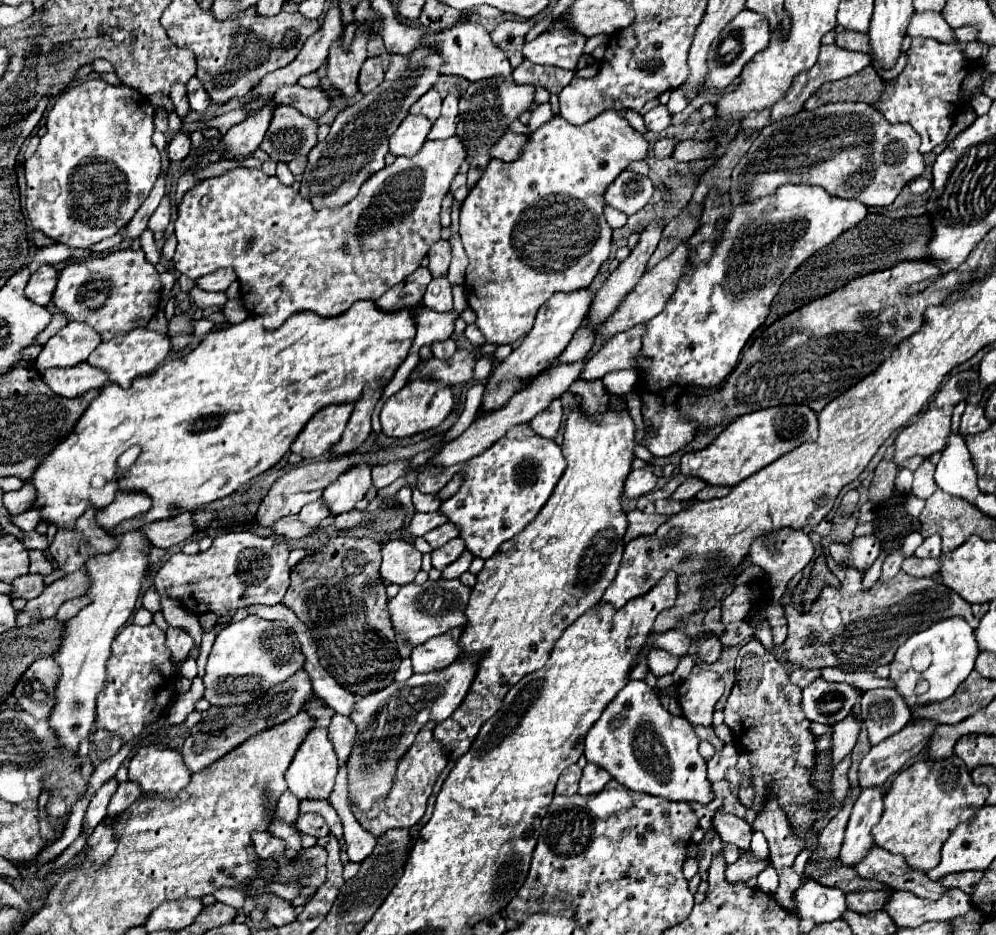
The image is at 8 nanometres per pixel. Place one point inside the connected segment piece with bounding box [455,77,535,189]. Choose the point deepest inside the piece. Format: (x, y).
(486, 109)

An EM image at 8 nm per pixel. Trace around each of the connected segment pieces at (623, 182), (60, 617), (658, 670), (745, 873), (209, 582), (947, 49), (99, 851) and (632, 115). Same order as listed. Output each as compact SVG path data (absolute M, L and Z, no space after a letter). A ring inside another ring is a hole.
M623 171L605 191L605 201L613 209L623 211L625 215L633 215L647 205L653 195L653 183L649 177Z
M77 597L77 599L69 599L69 601L65 601L59 609L57 609L57 613L55 613L55 619L57 621L67 621L67 619L71 619L73 615L77 615L77 609L81 609L81 607L85 607L89 601L85 599L85 597Z
M653 647L653 649L647 653L647 661L649 661L651 673L653 673L655 677L661 677L661 675L665 675L665 673L673 673L673 671L675 671L675 667L677 667L677 663L679 663L679 657L673 657L673 655L669 655L667 651Z
M743 853L735 863L727 865L725 879L727 883L741 883L755 877L763 869L763 863L753 857L753 853Z
M249 531L223 533L213 539L213 545L205 553L171 555L157 571L153 587L159 595L179 599L181 605L195 615L207 611L225 615L231 609L251 603L277 605L289 587L291 567L285 563L287 555L289 547L285 539L259 537Z
M973 27L969 29L955 29L955 37L959 39L959 45L943 45L935 39L925 39L925 37L915 37L907 55L909 61L901 75L895 79L895 83L887 83L885 91L875 103L875 109L879 109L887 121L891 123L909 123L919 135L921 135L921 153L933 151L935 145L945 141L951 121L955 111L961 107L959 103L959 89L961 81L969 71L975 69L977 63L967 61L961 55L961 49L967 41L975 39Z
M105 817L95 827L93 835L87 839L87 853L97 865L103 865L115 853L115 847L117 847L117 841L115 841L111 829L107 827L109 821L111 821L111 817Z
M627 110L625 113L625 118L629 124L639 133L645 134L647 132L643 117L639 113L632 110Z

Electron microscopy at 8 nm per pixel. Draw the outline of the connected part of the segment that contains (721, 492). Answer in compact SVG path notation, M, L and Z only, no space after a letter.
M707 485L705 489L701 489L697 493L699 501L707 501L707 499L715 499L715 497L725 497L729 493L731 487L721 487L721 485Z

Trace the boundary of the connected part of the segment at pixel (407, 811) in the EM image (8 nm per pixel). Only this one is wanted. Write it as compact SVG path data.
M427 723L425 729L421 729L415 737L415 743L411 745L411 749L405 753L405 757L401 759L395 779L393 779L393 787L389 797L383 803L373 805L369 811L359 811L353 809L357 821L361 823L363 829L367 829L369 833L373 833L375 837L385 833L387 829L395 829L395 827L413 827L425 813L427 807L427 799L433 791L433 785L437 781L437 777L441 775L441 771L447 765L447 759L441 753L441 745L433 739L433 723Z

